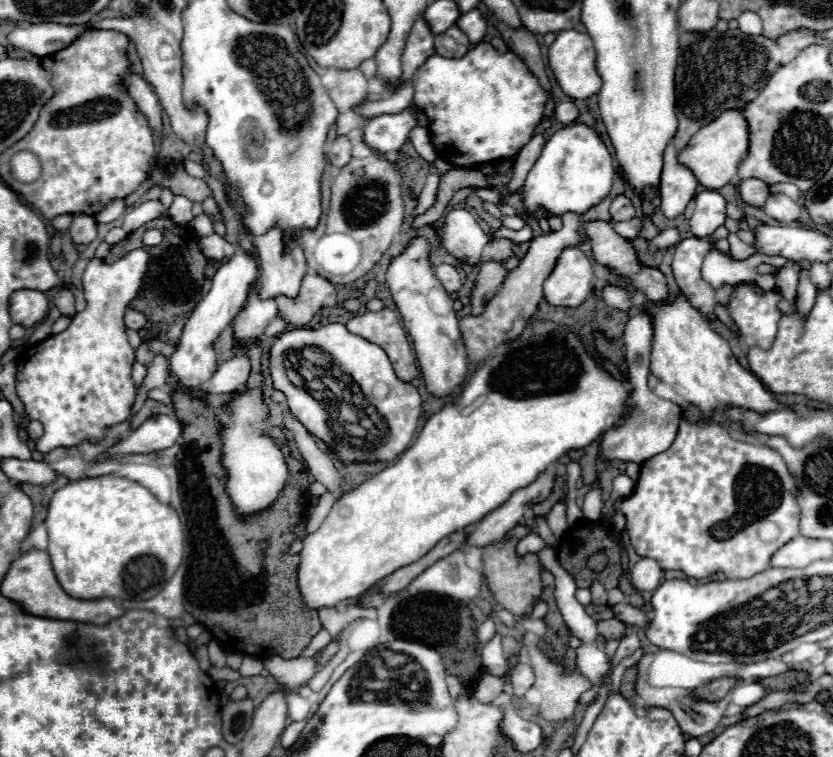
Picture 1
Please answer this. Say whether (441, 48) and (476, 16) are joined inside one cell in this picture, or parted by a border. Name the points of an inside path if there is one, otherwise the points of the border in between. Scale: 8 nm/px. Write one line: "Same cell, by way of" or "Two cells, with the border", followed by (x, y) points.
Two cells, with the border (456, 23), (456, 26), (459, 26), (460, 30), (463, 30), (468, 35), (471, 45)

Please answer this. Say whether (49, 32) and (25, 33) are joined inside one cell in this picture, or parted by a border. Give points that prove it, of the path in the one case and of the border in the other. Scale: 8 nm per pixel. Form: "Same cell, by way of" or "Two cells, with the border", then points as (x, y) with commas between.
Same cell, by way of (37, 33)

